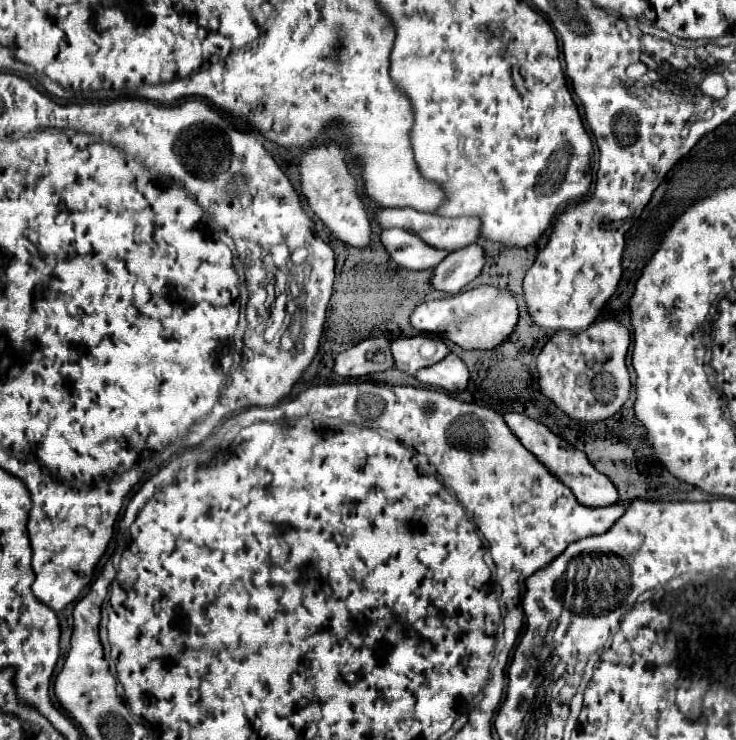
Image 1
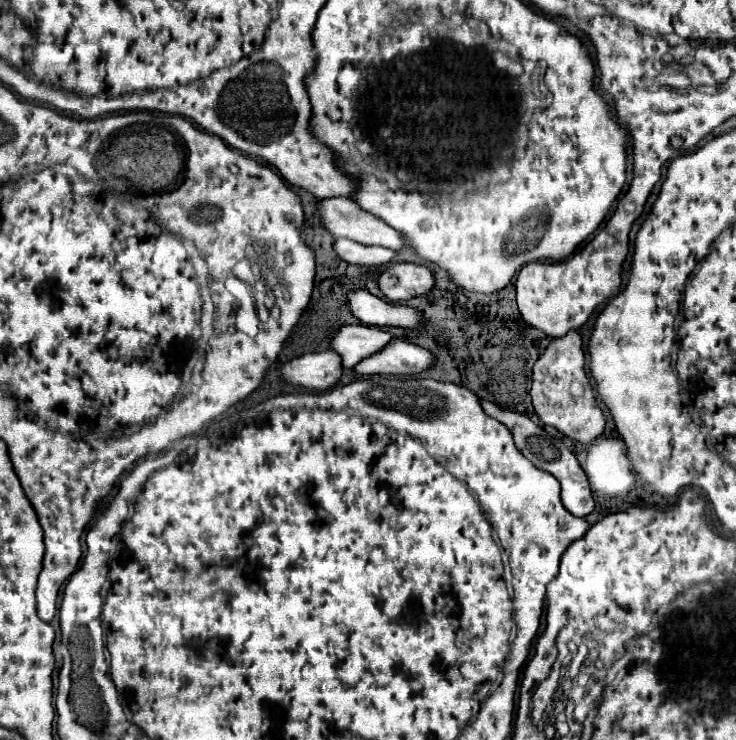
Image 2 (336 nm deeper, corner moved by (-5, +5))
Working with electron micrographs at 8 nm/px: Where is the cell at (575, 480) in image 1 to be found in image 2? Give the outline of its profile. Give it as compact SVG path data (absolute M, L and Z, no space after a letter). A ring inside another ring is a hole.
M480 401L480 405L482 405L482 409L484 409L486 415L498 419L502 425L506 425L506 427L510 429L510 433L512 433L512 437L514 437L514 445L518 447L518 451L520 451L526 459L530 459L538 469L552 473L552 475L560 481L560 487L562 487L560 499L562 499L564 507L566 507L572 515L576 515L576 517L586 517L588 513L592 513L592 509L594 509L594 499L592 499L592 491L590 491L590 485L588 485L588 477L586 477L586 473L582 471L580 463L576 461L574 453L572 453L560 439L554 439L554 437L546 435L542 427L538 427L536 423L532 423L532 421L530 421L526 415L522 415L522 413L514 413L514 411L508 411L508 409L500 409L496 403L490 403L490 401Z

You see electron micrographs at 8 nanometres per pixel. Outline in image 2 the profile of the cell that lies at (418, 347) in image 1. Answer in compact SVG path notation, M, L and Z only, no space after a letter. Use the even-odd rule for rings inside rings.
M344 325L330 339L330 349L342 357L342 367L354 367L390 343L392 335L368 325Z

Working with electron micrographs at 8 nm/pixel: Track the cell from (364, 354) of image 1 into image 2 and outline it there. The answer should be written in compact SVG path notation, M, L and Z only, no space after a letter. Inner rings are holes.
M320 351L320 353L304 353L280 367L282 381L288 385L326 391L338 383L342 375L340 355L334 351Z

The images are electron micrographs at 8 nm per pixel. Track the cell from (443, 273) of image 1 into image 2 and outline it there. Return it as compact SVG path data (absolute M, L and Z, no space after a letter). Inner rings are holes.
M396 263L378 277L378 287L390 301L408 301L432 289L434 279L424 265Z

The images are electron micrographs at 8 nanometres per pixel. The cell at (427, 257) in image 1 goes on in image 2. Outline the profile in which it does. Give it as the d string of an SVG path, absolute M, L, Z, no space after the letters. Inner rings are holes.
M336 239L334 241L334 253L352 265L384 265L388 263L396 253L386 247L366 247L350 239Z

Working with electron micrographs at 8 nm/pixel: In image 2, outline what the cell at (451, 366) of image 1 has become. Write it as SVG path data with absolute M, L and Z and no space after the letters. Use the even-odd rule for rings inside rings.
M392 339L386 349L360 361L354 371L362 377L368 375L418 375L432 365L434 357L430 351L406 343L402 339Z

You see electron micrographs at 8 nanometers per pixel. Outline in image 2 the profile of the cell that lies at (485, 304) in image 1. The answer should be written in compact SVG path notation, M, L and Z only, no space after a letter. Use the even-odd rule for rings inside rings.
M350 291L346 295L350 313L364 325L394 325L394 327L416 327L420 315L406 305L392 305L368 291Z

